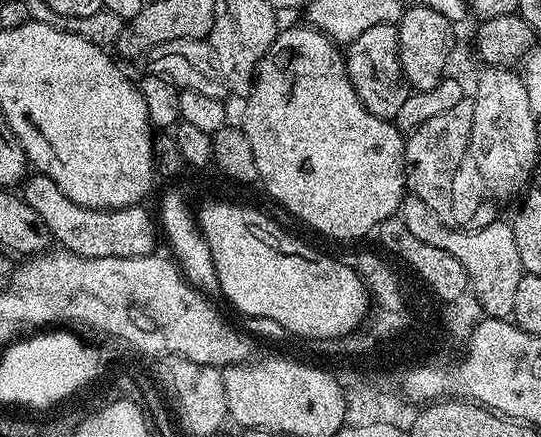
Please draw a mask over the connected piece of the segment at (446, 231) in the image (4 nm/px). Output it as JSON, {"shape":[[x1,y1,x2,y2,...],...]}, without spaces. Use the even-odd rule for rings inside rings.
{"shape":[[410,193,404,194,403,204,400,205,397,215,421,241,437,245,437,249,445,249,445,253,450,253,452,257,457,257,457,261,461,261,470,290,473,295,475,291,475,299,479,302,484,316,492,319,507,319,513,316,517,284,525,272,521,265,521,253,517,253,517,241,513,237,510,222,496,221,484,227,458,231,447,224,448,220,444,216,433,213,433,209,429,209,429,205,421,201,421,197]]}

